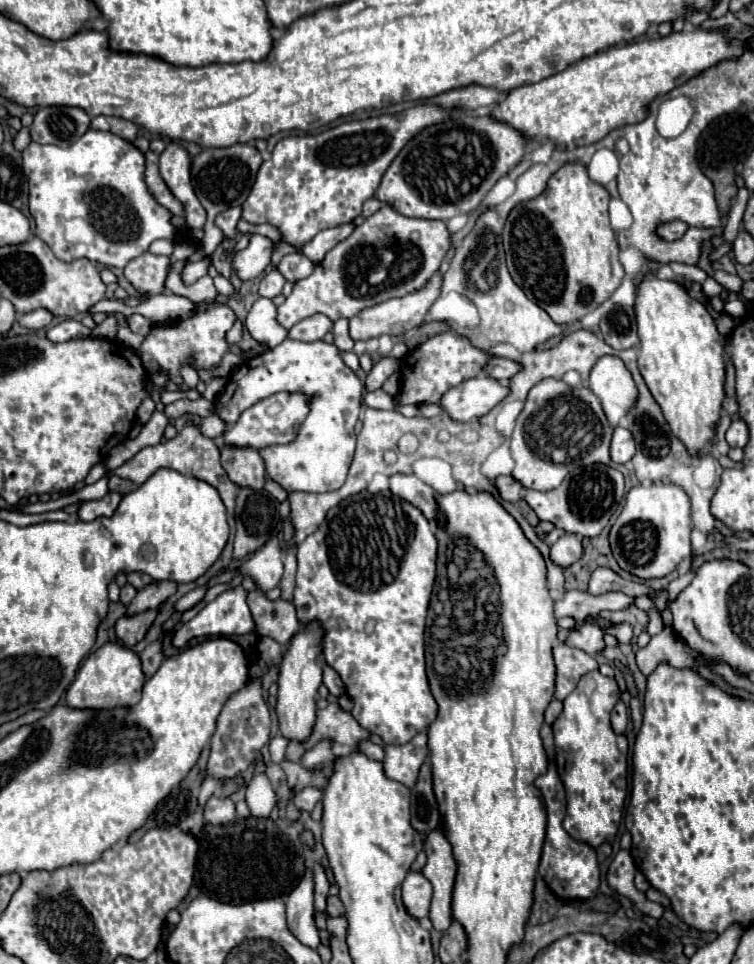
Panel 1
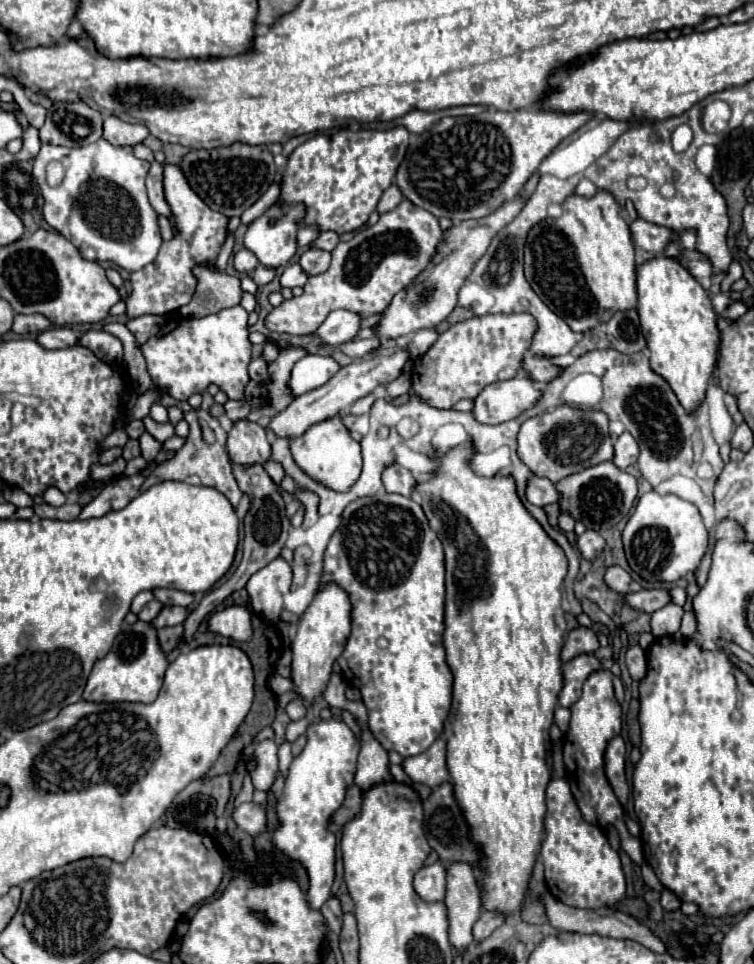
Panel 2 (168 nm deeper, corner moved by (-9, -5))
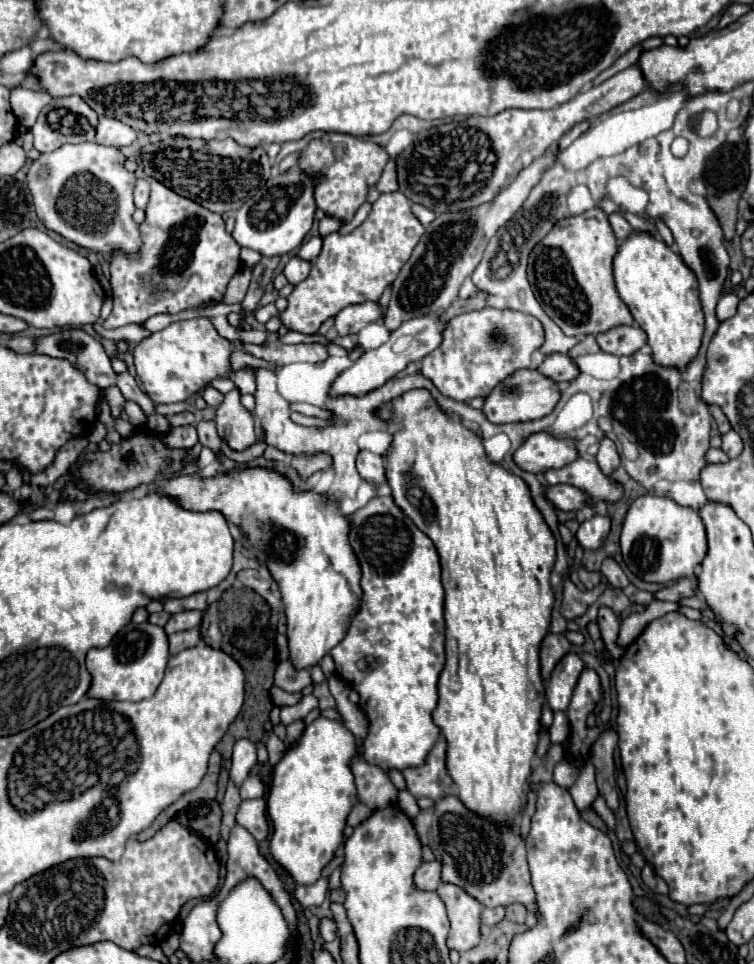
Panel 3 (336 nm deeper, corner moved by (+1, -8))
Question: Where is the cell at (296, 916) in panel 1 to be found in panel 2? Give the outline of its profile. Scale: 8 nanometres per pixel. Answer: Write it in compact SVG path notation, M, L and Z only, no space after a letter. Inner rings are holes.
M326 720L310 724L306 730L308 742L298 758L292 760L284 798L278 802L280 828L274 832L274 844L290 858L300 860L310 876L310 888L306 892L312 910L320 910L330 898L334 882L334 860L336 860L336 838L326 830L332 812L342 804L346 786L352 784L356 772L356 758L360 744L352 730L338 720Z

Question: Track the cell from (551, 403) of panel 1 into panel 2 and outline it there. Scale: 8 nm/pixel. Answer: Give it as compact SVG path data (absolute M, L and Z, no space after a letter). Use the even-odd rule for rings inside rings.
M568 404L556 406L540 416L528 418L518 432L518 458L540 478L558 482L574 472L614 458L608 434L608 416L602 410L582 410Z

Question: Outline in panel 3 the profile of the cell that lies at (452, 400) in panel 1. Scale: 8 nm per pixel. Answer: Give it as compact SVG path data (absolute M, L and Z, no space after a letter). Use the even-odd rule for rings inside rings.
M524 369L508 375L500 385L494 387L494 391L486 397L486 403L482 411L492 423L514 423L514 421L534 421L542 419L552 413L556 403L560 401L560 391L556 389L556 381L550 377L544 377L536 369Z

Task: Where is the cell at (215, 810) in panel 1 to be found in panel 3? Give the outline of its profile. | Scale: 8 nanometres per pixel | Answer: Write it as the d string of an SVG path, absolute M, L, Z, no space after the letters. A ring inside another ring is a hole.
M264 799L242 801L236 821L238 821L238 825L246 827L254 835L256 841L264 841L270 835L270 821L266 815L266 801Z

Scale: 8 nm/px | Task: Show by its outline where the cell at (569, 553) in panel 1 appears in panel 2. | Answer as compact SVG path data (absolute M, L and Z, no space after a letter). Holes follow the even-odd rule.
M586 530L578 538L576 546L578 546L578 552L580 552L580 556L584 560L594 560L602 552L602 548L604 548L604 538L598 532L594 532L594 530Z

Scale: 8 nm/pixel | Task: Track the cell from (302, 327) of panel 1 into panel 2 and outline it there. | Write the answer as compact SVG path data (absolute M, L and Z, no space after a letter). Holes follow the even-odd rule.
M334 310L314 332L322 342L330 346L338 346L350 342L360 330L360 316L348 310Z

